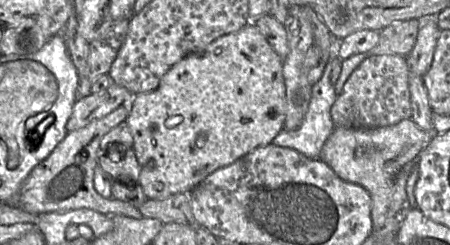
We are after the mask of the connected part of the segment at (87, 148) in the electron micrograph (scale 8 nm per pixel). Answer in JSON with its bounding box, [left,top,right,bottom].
[18,103,143,219]

